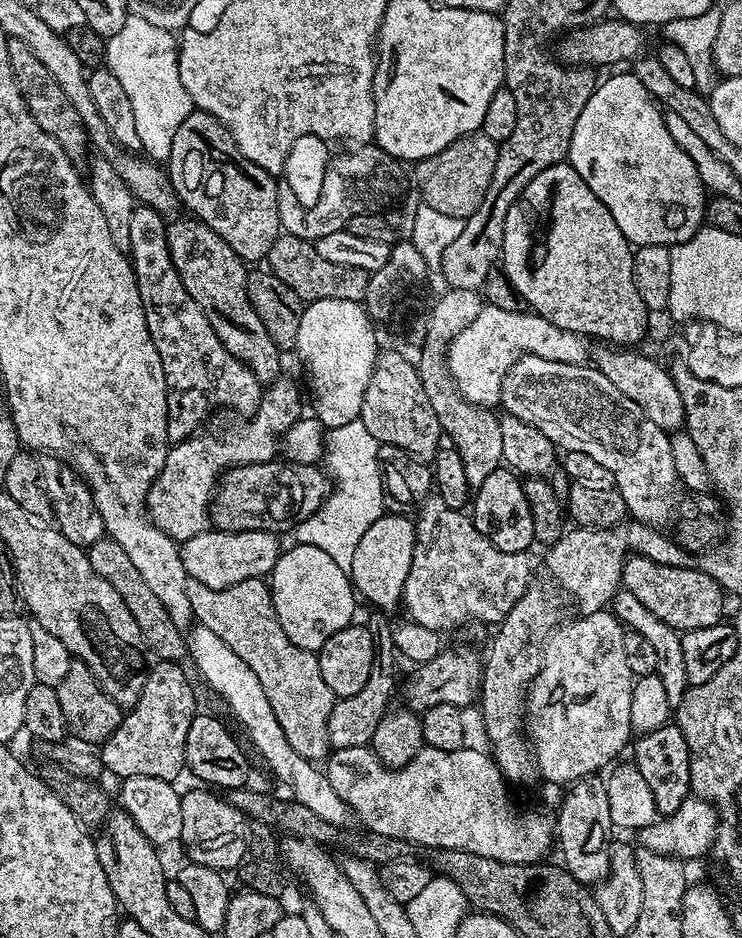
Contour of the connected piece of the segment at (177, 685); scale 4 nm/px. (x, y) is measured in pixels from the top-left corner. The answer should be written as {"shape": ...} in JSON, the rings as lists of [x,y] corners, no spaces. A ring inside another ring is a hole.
{"shape":[[[162,660],[153,663],[147,669],[142,686],[142,694],[133,708],[124,712],[122,722],[110,738],[99,745],[98,755],[101,765],[108,768],[116,775],[116,778],[133,776],[134,774],[146,774],[146,778],[162,778],[175,781],[176,775],[185,771],[184,747],[186,746],[186,734],[190,734],[190,722],[198,714],[196,708],[196,692],[188,685],[188,676],[180,669],[179,663]]]}

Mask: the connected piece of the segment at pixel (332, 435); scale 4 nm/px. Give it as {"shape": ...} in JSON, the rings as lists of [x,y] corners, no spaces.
{"shape":[[[360,419],[346,426],[327,429],[323,463],[332,485],[324,505],[294,529],[295,543],[318,546],[318,550],[330,554],[338,566],[346,570],[350,568],[354,548],[361,541],[362,534],[386,512],[384,483],[380,477],[380,446]]]}

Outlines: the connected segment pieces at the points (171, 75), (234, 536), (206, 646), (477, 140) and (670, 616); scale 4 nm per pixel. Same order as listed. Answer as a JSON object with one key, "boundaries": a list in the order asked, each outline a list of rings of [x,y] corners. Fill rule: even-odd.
{"boundaries":[[[[129,15],[122,30],[107,37],[104,58],[108,69],[118,78],[118,82],[122,82],[126,98],[130,98],[143,155],[150,160],[167,162],[178,126],[182,126],[194,110],[190,94],[186,94],[186,86],[182,86],[182,74],[178,74],[180,50],[177,37],[162,30],[162,26],[146,22],[146,18]]],[[[209,530],[183,541],[179,545],[182,566],[188,571],[189,580],[197,580],[202,586],[210,586],[211,588],[225,588],[226,586],[234,586],[238,582],[259,580],[267,577],[273,566],[278,562],[282,544],[279,544],[276,540],[279,539],[270,532],[221,532],[219,530]]],[[[196,624],[189,627],[186,632],[188,641],[188,656],[196,663],[200,676],[218,692],[222,699],[228,703],[237,722],[244,727],[250,743],[256,747],[256,752],[268,763],[268,768],[289,788],[291,799],[297,800],[302,806],[307,806],[318,814],[326,822],[337,826],[347,825],[347,820],[353,819],[352,809],[342,798],[338,798],[338,790],[330,786],[330,778],[323,767],[317,766],[313,761],[302,758],[290,742],[286,742],[286,734],[282,734],[282,726],[278,726],[278,718],[274,718],[274,710],[266,699],[266,692],[262,690],[262,684],[254,675],[254,670],[210,630],[210,626]]],[[[481,130],[456,139],[450,146],[428,159],[417,161],[413,165],[414,180],[420,190],[421,201],[436,213],[459,220],[467,219],[485,198],[494,166],[497,165],[498,152],[499,145],[487,138]]],[[[632,554],[624,562],[622,588],[623,591],[634,594],[634,598],[638,598],[638,602],[642,602],[642,606],[646,606],[650,614],[654,614],[654,618],[681,634],[714,626],[725,619],[724,589],[718,582],[714,582],[714,578],[710,578],[710,574],[695,566],[666,566],[645,556]]]]}

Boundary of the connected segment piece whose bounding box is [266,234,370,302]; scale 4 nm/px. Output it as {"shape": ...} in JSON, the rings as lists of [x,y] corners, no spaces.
{"shape":[[[281,234],[274,246],[270,246],[266,268],[278,278],[282,278],[282,282],[286,282],[286,286],[290,286],[290,290],[294,290],[294,294],[298,294],[298,298],[305,302],[318,299],[363,301],[370,275],[366,270],[358,270],[354,266],[338,266],[334,262],[326,262],[326,258],[318,254],[313,241],[287,234]]]}

